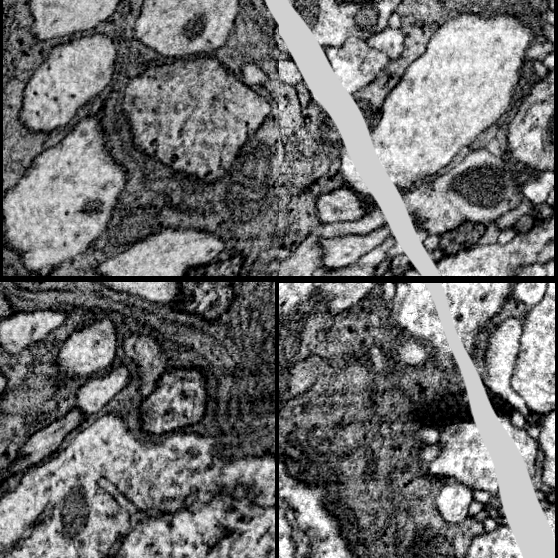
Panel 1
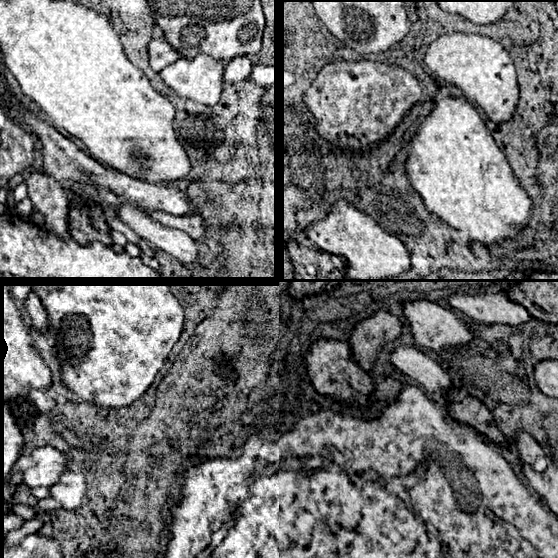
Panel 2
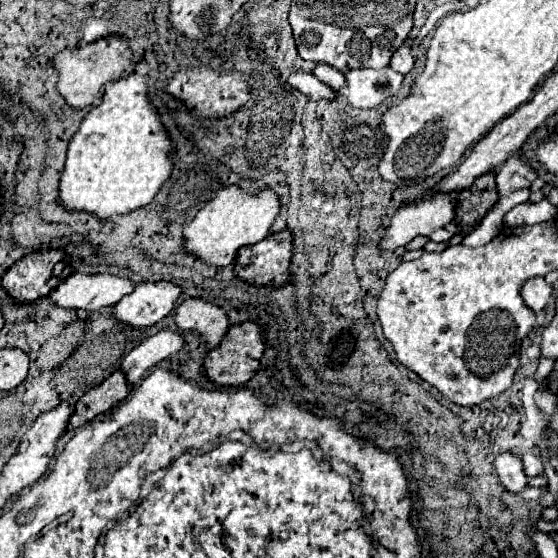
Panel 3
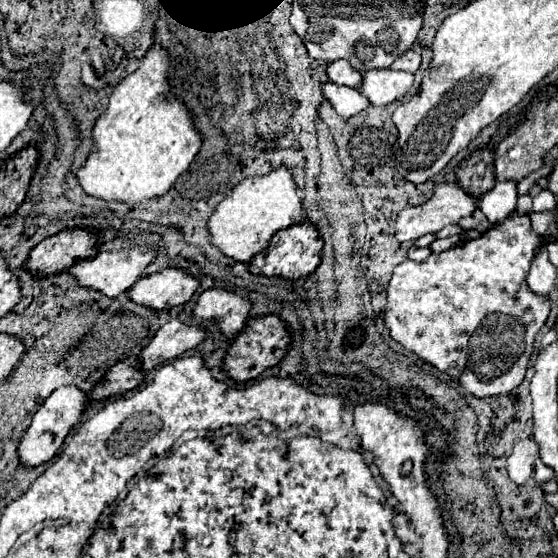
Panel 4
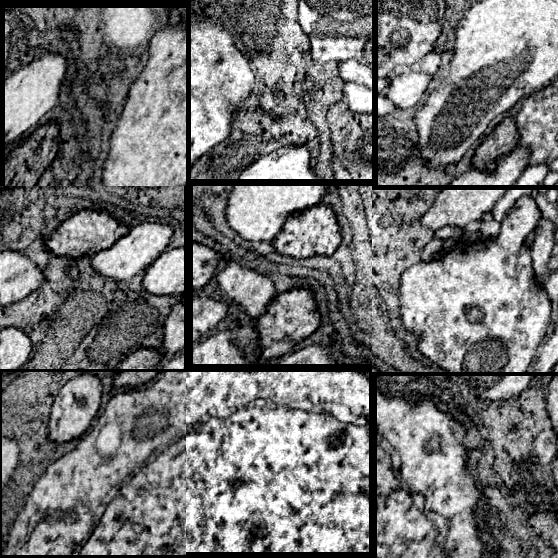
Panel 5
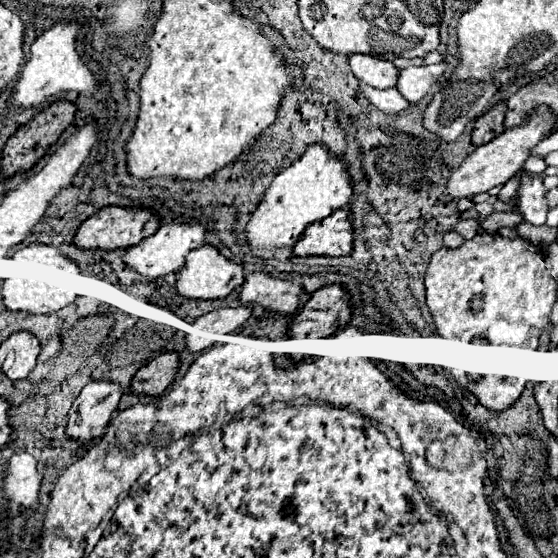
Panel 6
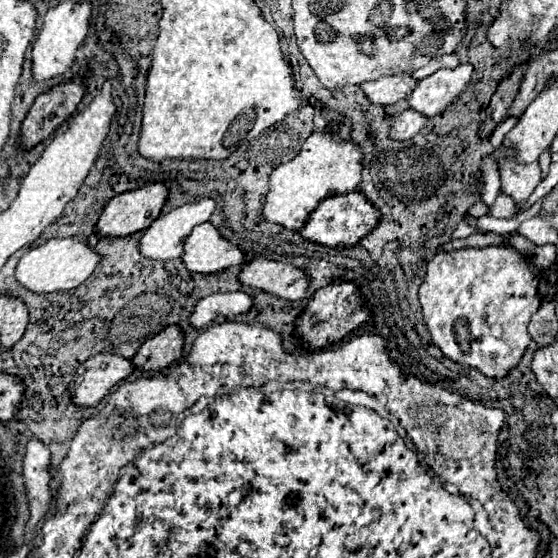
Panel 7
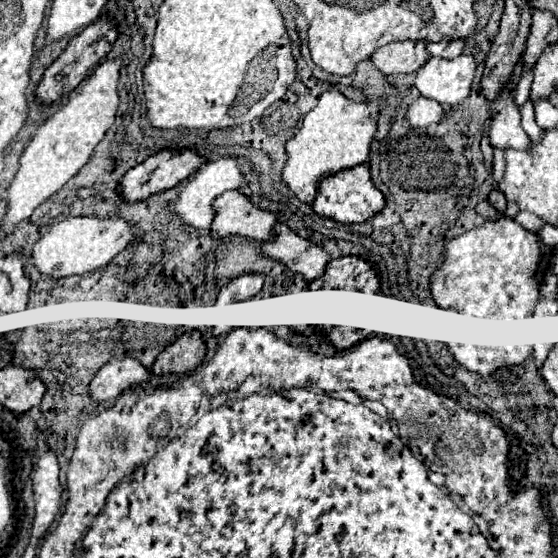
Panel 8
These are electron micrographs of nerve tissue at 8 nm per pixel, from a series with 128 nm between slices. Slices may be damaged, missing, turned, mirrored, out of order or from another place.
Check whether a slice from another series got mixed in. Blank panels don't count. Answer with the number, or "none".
none

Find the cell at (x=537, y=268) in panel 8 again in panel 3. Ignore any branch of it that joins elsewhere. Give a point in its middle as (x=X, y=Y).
(x=456, y=317)

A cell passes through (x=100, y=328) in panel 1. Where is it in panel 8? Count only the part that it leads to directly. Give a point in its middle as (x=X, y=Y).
(x=235, y=211)

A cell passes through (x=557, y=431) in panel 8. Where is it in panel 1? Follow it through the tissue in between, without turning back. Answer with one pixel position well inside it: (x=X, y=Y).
(x=453, y=501)

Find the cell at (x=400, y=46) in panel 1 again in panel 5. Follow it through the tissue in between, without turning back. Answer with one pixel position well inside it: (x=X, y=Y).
(x=432, y=63)

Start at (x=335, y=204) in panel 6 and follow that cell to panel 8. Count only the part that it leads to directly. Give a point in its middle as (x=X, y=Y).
(x=338, y=134)

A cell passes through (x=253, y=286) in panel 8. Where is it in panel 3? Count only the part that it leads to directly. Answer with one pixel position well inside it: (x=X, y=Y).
(x=148, y=353)

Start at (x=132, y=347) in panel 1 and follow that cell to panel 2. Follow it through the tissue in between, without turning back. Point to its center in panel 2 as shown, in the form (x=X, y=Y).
(x=367, y=338)

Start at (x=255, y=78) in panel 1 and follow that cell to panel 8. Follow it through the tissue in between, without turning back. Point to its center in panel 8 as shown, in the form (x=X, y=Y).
(x=425, y=112)

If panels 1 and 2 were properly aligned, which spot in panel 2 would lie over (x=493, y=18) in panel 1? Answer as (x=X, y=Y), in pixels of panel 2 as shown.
(x=57, y=21)

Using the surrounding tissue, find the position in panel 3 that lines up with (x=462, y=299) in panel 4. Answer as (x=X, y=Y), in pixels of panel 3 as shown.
(x=460, y=303)

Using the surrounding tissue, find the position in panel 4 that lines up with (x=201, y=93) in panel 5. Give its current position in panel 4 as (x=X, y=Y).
(x=197, y=101)

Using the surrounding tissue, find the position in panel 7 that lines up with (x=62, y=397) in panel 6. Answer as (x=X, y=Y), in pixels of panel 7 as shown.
(x=48, y=383)

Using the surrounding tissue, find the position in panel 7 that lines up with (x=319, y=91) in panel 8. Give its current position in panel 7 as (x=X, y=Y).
(x=322, y=116)

